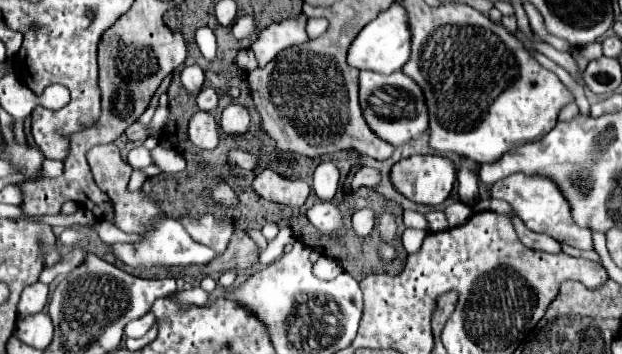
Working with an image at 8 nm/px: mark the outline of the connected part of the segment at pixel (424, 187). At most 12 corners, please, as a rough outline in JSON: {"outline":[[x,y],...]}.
{"outline":[[411,155],[391,167],[393,187],[413,203],[441,205],[455,165]]}

